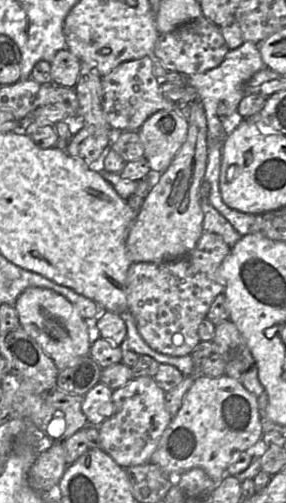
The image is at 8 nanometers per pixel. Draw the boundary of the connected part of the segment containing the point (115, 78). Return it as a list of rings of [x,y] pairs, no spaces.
[[[153,58],[123,62],[112,72],[102,77],[103,109],[113,132],[138,132],[144,122],[160,110],[175,110],[179,103],[166,99],[160,91],[160,83],[153,73]]]

